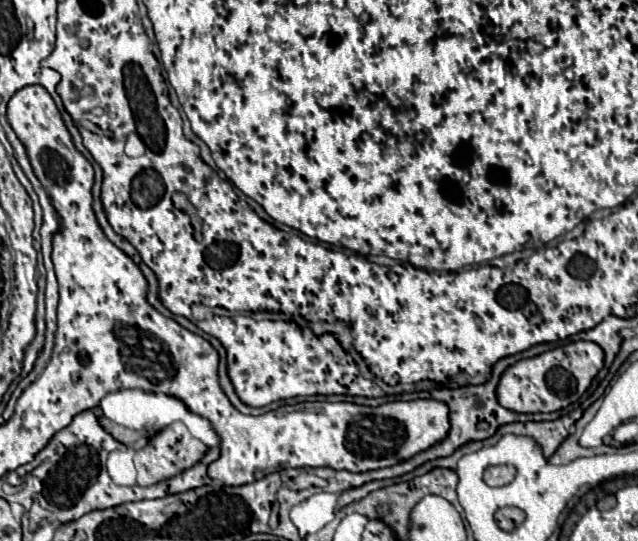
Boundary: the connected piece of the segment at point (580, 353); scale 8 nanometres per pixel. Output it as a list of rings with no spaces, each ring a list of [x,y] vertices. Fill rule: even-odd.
[[[586,340],[568,342],[534,358],[522,358],[508,366],[496,386],[496,398],[504,408],[514,412],[556,412],[576,402],[586,392],[586,388],[602,366],[604,352],[598,344]]]

